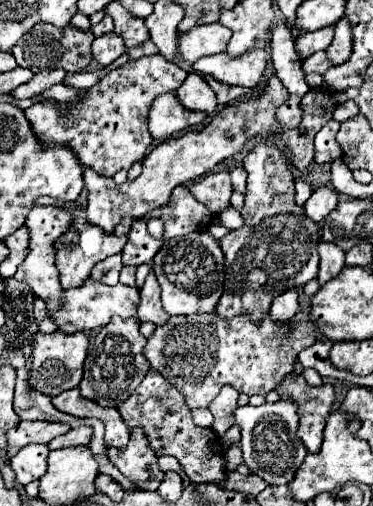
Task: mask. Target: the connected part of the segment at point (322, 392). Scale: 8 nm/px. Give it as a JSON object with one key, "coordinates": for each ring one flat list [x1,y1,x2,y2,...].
{"coordinates":[[297,373,289,375,287,381,283,381,277,391,281,397,291,397,299,405,299,437,305,443,309,453,317,453,323,441,323,429,327,423,327,417,331,413,331,405,335,399,333,387,307,387,305,379]]}

